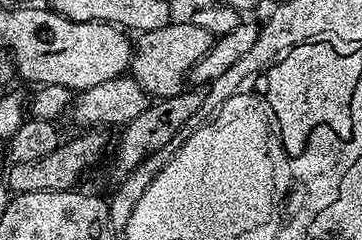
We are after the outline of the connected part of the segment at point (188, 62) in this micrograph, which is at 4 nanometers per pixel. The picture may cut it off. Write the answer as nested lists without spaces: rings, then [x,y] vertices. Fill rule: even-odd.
[[[190,19],[172,20],[150,33],[138,34],[131,55],[130,76],[141,83],[143,90],[152,98],[172,97],[183,92],[192,67],[211,50],[212,44],[213,34],[205,31],[205,27],[197,27]]]

